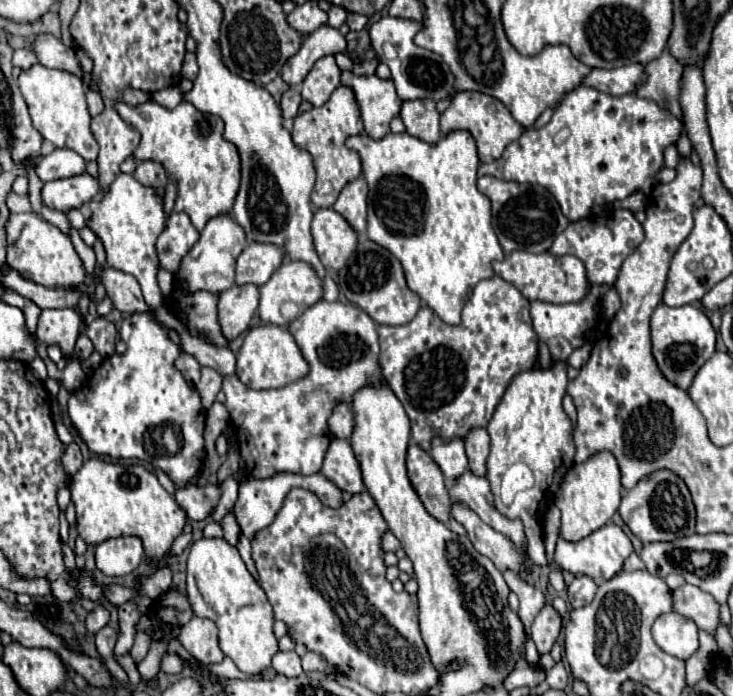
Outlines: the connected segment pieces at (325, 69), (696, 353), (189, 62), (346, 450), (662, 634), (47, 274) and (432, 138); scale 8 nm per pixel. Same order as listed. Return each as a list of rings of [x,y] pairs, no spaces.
[[[333,56],[317,60],[301,84],[303,100],[311,102],[313,106],[323,106],[333,94],[333,90],[339,86],[339,74],[341,70],[337,68]]]
[[[659,304],[651,318],[651,340],[653,340],[653,356],[665,374],[667,380],[675,382],[681,388],[689,388],[695,372],[713,356],[715,352],[715,330],[709,318],[697,306],[677,306],[671,308],[667,304]]]
[[[187,52],[185,62],[183,62],[183,78],[187,78],[187,80],[195,80],[195,78],[197,78],[197,72],[199,72],[199,68],[197,68],[195,54]]]
[[[339,438],[331,440],[321,474],[327,474],[327,478],[331,478],[331,482],[335,482],[343,492],[349,494],[365,492],[361,468],[349,440],[339,440]]]
[[[677,612],[663,614],[655,620],[653,638],[661,650],[681,660],[693,656],[699,650],[699,628],[691,618],[685,618]]]
[[[11,214],[7,224],[7,264],[29,280],[47,288],[79,288],[87,280],[85,266],[69,236],[39,214]]]
[[[403,102],[401,112],[401,120],[411,136],[417,136],[427,144],[439,142],[441,130],[435,102]]]

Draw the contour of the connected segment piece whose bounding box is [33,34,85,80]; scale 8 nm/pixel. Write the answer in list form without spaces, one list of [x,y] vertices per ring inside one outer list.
[[[39,34],[35,38],[33,46],[35,46],[35,54],[43,66],[57,68],[63,72],[71,72],[83,80],[85,72],[83,72],[81,62],[79,62],[73,48],[67,48],[61,40],[53,38],[51,34]]]

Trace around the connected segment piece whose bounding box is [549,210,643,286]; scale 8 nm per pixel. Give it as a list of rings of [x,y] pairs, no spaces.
[[[615,210],[607,218],[591,216],[591,218],[571,222],[571,226],[567,226],[567,230],[563,230],[563,234],[559,234],[559,238],[555,238],[549,252],[553,256],[565,256],[565,254],[577,256],[585,264],[587,278],[593,284],[611,286],[611,284],[615,284],[615,278],[623,266],[623,260],[641,242],[643,242],[643,228],[637,222],[637,218],[633,216],[633,212],[631,210]]]

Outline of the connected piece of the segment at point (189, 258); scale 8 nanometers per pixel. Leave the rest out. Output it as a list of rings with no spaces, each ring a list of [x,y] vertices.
[[[217,216],[207,222],[207,226],[201,232],[201,238],[197,244],[183,256],[181,266],[175,274],[177,284],[185,288],[185,292],[211,292],[221,294],[223,290],[229,290],[235,284],[235,260],[245,248],[245,234],[241,226],[235,226],[231,216]]]

